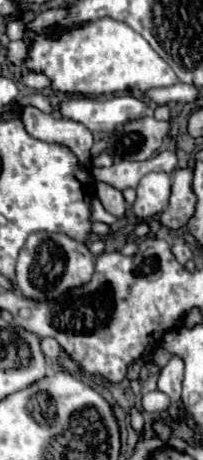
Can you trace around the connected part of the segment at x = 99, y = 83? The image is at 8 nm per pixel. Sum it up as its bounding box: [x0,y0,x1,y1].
[25,18,177,94]

